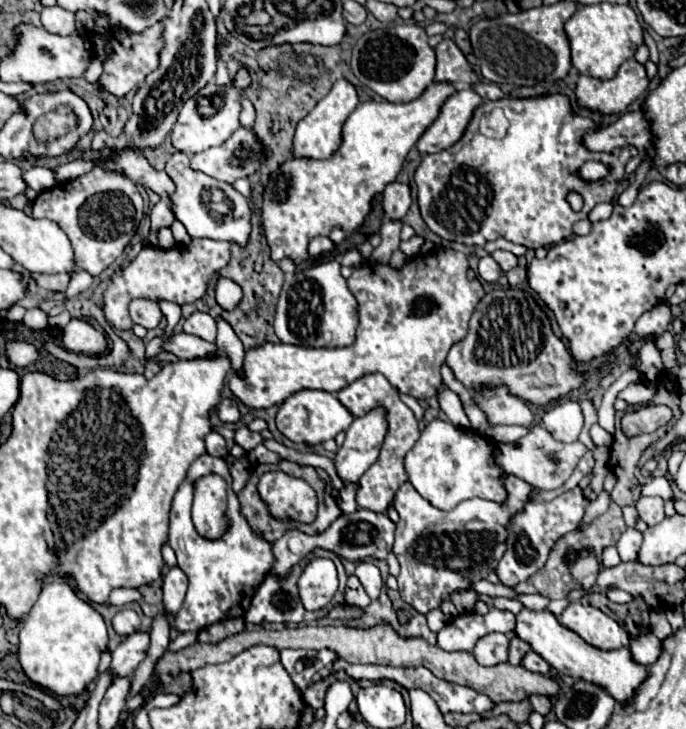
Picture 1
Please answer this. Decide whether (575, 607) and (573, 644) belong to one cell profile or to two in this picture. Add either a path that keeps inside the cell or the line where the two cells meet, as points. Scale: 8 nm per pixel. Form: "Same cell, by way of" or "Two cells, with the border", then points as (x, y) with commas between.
Two cells, with the border (558, 618), (563, 626), (574, 630), (588, 644), (592, 644), (592, 646), (596, 646), (600, 650), (615, 650), (616, 648), (629, 645)

